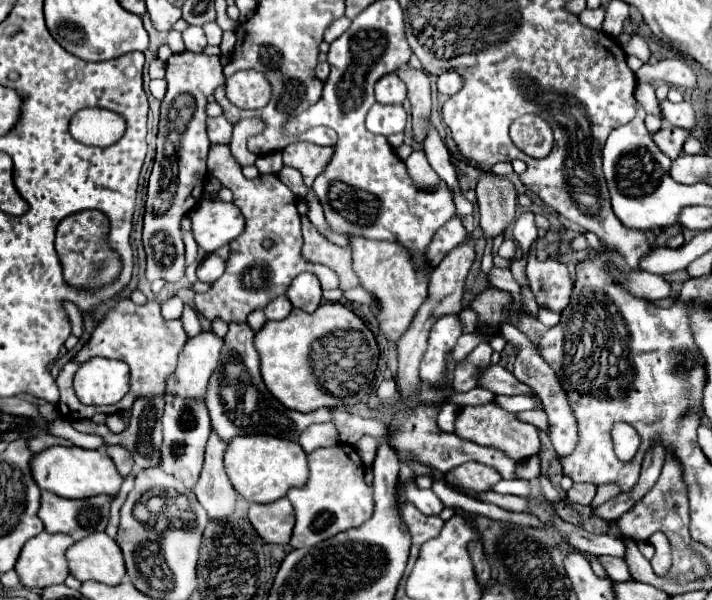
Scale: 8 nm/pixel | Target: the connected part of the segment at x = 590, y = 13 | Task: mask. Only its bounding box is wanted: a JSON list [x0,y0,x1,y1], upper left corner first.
[580,7,604,29]

